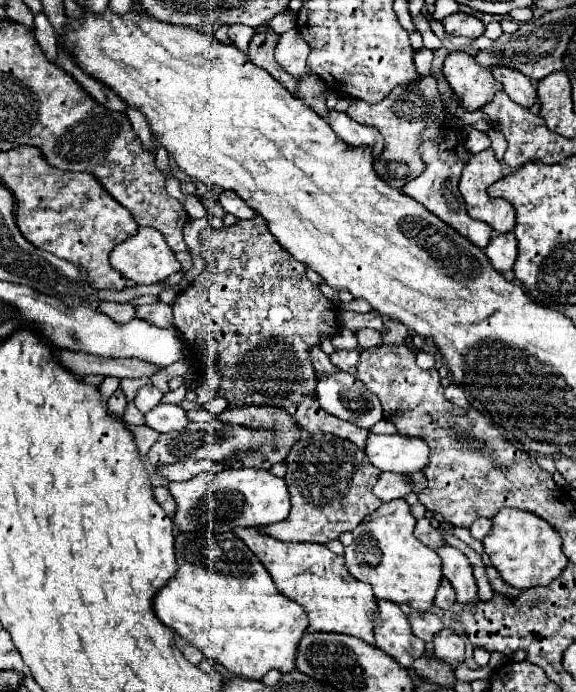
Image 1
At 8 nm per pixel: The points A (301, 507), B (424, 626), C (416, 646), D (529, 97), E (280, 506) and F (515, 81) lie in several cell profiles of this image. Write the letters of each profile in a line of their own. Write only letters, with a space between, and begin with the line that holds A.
A
B
C
D F
E

